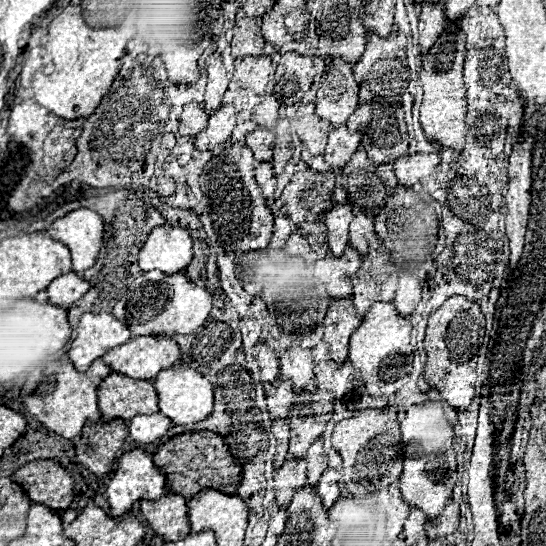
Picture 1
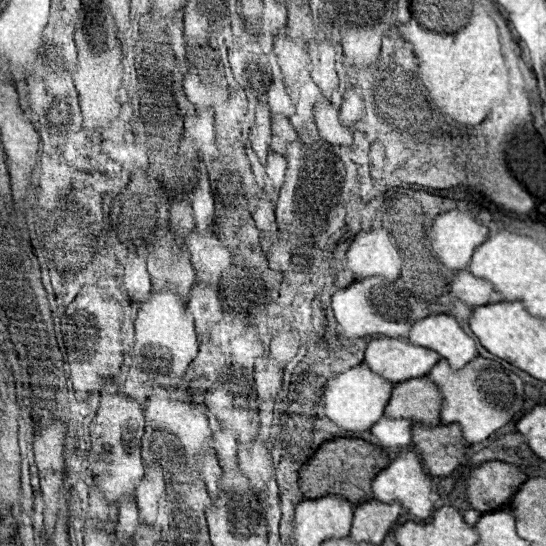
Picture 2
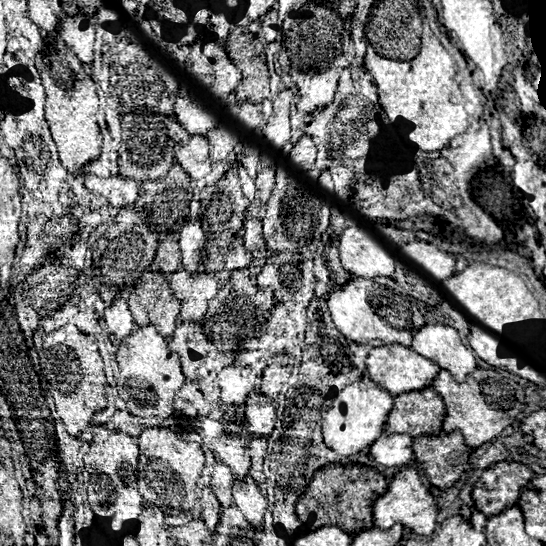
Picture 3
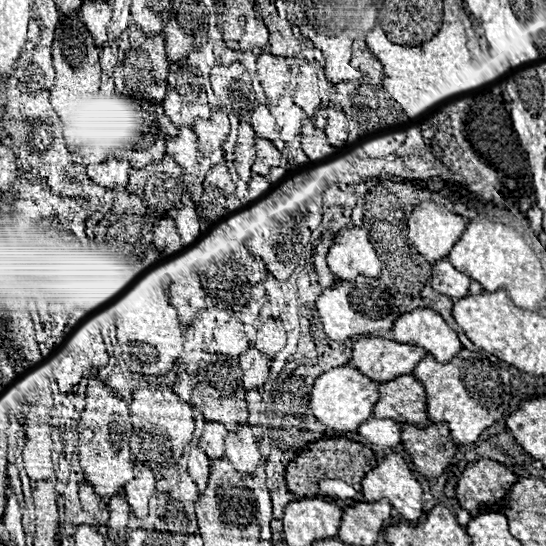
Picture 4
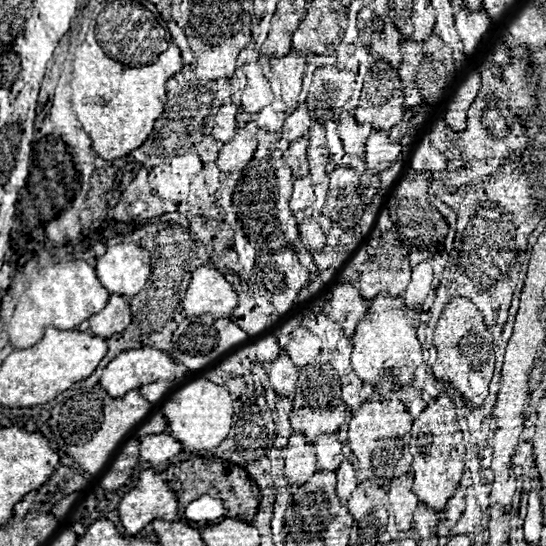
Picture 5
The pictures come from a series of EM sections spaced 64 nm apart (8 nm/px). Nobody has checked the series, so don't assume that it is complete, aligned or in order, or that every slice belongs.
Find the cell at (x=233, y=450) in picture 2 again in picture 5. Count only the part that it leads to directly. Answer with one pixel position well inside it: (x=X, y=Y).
(x=329, y=449)

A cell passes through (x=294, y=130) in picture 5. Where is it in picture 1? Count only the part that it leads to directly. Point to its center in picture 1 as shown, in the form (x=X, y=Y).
(x=266, y=114)

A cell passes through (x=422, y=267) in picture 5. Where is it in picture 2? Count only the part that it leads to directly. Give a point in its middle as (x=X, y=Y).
(x=136, y=280)

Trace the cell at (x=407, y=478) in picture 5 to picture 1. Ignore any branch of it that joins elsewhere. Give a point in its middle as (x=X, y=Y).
(x=389, y=499)

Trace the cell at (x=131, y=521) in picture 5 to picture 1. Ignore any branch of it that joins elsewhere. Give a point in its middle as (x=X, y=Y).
(x=136, y=478)

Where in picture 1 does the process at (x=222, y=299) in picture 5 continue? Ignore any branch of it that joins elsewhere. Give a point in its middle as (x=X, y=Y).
(x=168, y=249)

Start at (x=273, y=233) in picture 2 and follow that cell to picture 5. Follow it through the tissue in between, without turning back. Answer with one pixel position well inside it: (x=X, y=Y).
(x=311, y=238)

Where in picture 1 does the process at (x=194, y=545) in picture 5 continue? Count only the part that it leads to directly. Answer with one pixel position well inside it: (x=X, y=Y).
(x=168, y=517)

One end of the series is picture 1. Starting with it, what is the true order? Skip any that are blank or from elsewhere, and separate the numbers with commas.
1, 3, 2, 4, 5

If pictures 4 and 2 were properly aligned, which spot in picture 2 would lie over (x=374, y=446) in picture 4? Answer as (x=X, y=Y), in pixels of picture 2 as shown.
(x=384, y=448)

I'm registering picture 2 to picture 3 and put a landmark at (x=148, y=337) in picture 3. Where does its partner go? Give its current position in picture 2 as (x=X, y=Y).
(x=166, y=306)

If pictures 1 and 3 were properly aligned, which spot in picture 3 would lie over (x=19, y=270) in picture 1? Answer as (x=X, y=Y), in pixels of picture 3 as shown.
(x=499, y=302)

